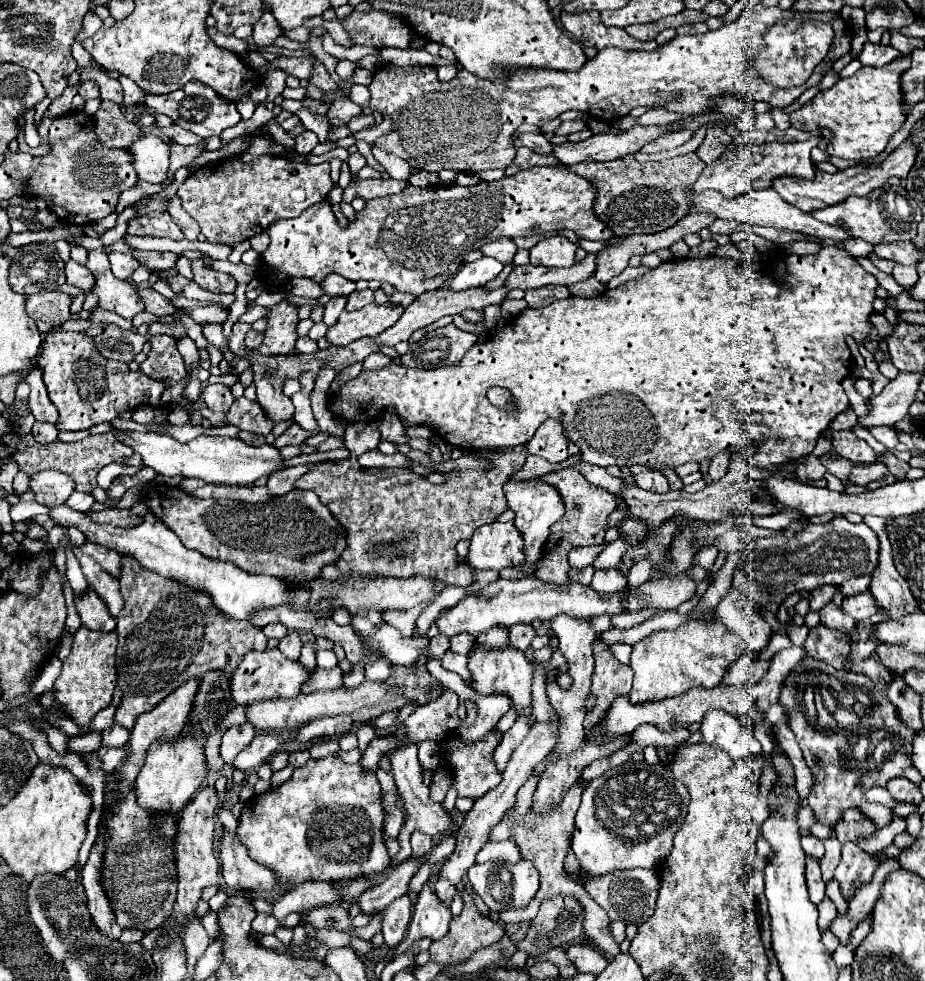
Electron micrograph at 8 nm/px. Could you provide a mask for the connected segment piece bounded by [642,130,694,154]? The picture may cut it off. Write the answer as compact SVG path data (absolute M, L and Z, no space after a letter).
M678 130L678 132L670 132L670 134L660 136L658 140L648 142L648 144L642 148L642 152L646 152L646 154L656 154L656 152L674 150L674 148L678 148L678 146L686 144L692 136L694 136L694 132L692 132L692 130Z

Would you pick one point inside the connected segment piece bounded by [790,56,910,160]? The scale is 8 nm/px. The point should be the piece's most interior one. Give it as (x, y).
(862, 114)

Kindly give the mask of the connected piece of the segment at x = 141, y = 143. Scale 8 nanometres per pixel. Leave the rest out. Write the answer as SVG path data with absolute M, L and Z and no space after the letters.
M144 134L128 148L128 152L134 154L134 168L140 180L146 180L150 184L166 182L170 166L170 148L162 138L154 134Z

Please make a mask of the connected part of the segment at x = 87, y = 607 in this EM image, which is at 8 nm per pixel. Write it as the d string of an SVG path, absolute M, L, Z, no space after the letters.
M86 592L82 598L76 598L76 608L82 618L82 626L100 632L112 632L116 618L110 616L104 600L94 592Z

